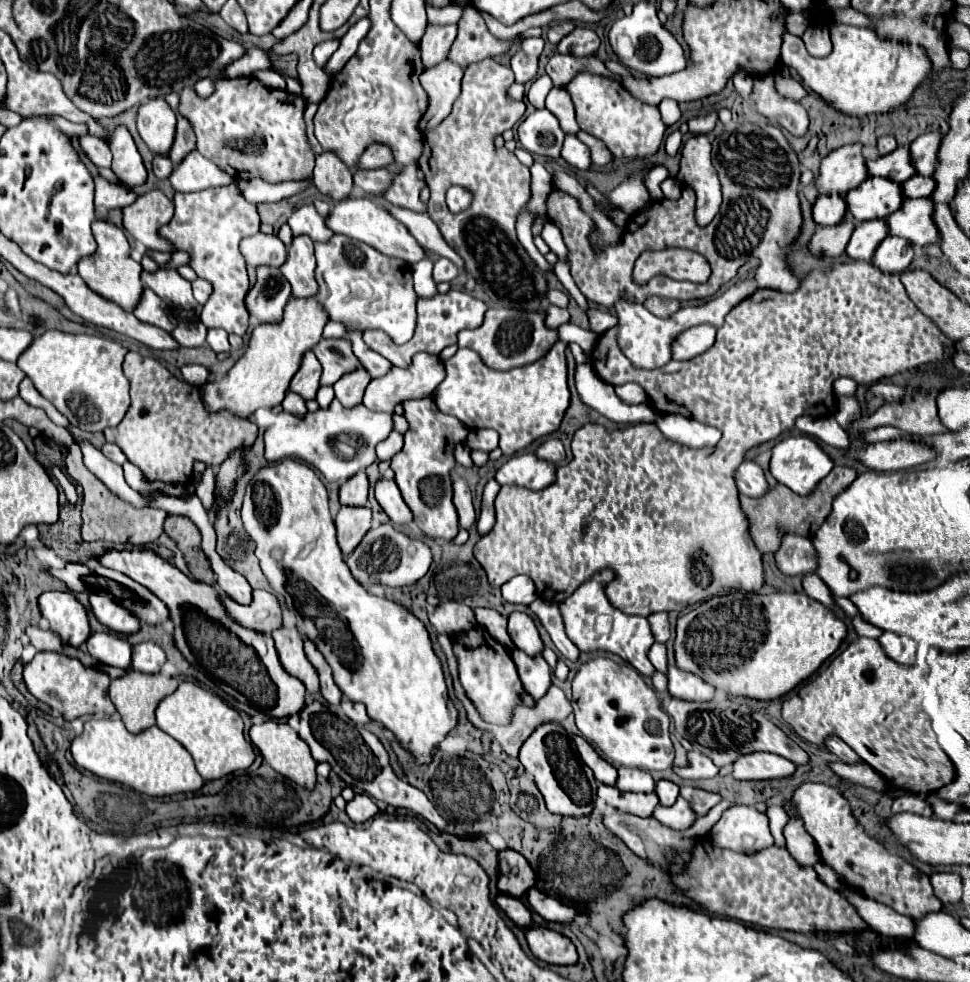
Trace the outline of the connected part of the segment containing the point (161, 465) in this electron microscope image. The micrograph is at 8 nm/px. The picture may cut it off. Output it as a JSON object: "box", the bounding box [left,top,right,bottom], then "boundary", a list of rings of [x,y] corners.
{"box":[105,352,257,482],"boundary":[[[127,352],[123,372],[131,382],[131,406],[119,426],[105,430],[107,442],[117,444],[127,460],[135,464],[147,482],[183,482],[191,480],[195,462],[219,468],[231,452],[249,450],[257,438],[257,426],[231,414],[209,414],[201,406],[199,388],[177,380],[163,364]]]}

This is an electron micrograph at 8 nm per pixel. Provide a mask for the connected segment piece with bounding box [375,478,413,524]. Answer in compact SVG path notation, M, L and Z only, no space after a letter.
M379 478L375 484L375 498L393 524L407 524L413 518L411 510L407 508L407 504L401 498L401 492L399 492L395 480Z

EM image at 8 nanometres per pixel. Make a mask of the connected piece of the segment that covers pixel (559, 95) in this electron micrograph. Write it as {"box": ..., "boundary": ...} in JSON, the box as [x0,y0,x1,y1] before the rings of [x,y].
{"box":[545,88,573,134],"boundary":[[[553,88],[547,96],[547,106],[545,106],[555,118],[559,120],[561,128],[565,134],[573,134],[573,102],[569,94],[565,94],[563,88]]]}

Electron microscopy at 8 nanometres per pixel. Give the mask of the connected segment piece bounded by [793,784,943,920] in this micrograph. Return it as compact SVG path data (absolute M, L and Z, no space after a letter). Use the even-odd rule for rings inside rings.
M801 784L793 792L793 804L797 804L799 816L805 830L813 836L821 860L835 868L851 888L865 892L869 898L913 920L943 908L941 900L929 886L929 876L921 874L903 858L889 854L883 844L865 834L863 826L853 818L851 806L841 790L827 784Z

